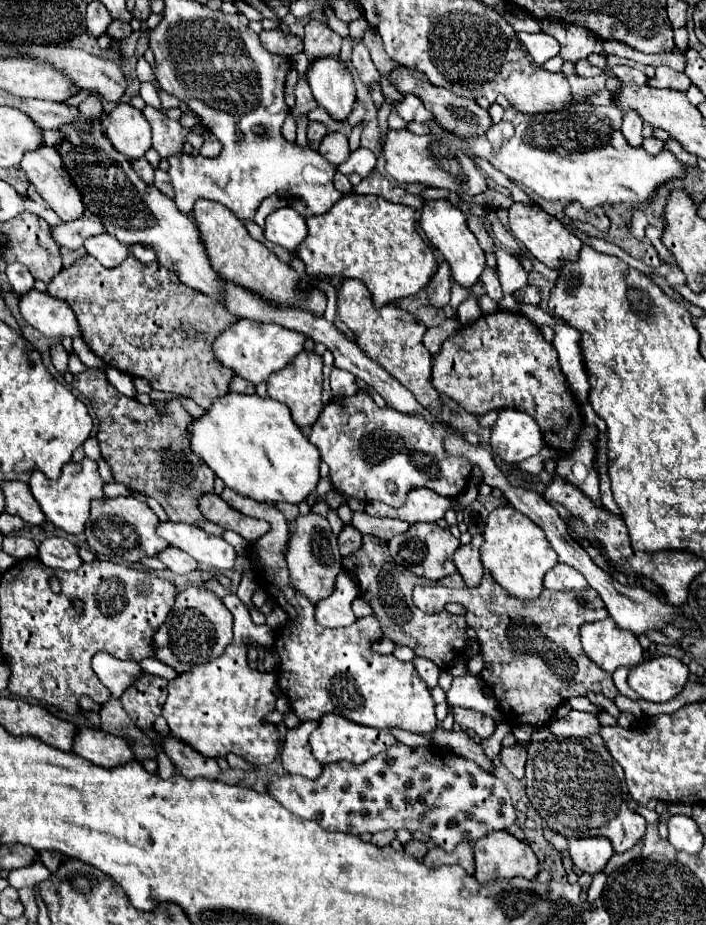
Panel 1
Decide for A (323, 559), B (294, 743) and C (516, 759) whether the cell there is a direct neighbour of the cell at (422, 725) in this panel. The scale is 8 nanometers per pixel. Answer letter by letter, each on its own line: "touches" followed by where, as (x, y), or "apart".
A: touches (292, 587)
B: touches (310, 719)
C: apart

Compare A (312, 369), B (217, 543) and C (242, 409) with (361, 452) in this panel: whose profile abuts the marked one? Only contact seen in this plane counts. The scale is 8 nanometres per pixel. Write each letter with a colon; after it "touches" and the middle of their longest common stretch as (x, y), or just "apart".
A: touches (318, 417)
B: apart
C: touches (315, 446)

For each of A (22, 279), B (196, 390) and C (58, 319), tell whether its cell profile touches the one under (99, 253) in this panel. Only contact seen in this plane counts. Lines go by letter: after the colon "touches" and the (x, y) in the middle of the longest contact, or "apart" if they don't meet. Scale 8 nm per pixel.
A: apart
B: touches (102, 264)
C: apart

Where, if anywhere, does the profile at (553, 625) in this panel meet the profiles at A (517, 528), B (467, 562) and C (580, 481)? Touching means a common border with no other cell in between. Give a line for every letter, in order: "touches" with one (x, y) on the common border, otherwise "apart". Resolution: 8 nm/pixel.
A: touches (508, 593)
B: touches (478, 585)
C: apart

